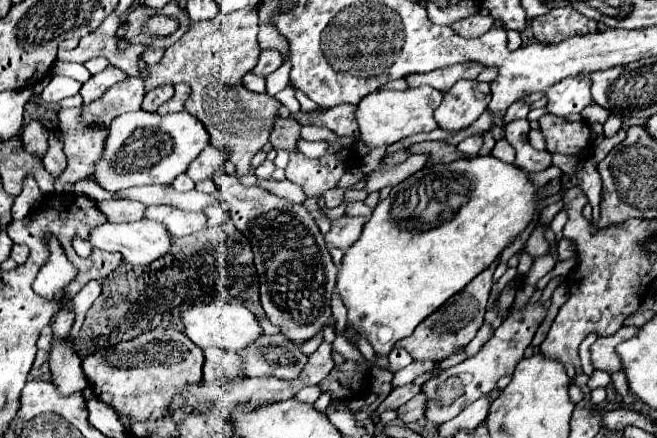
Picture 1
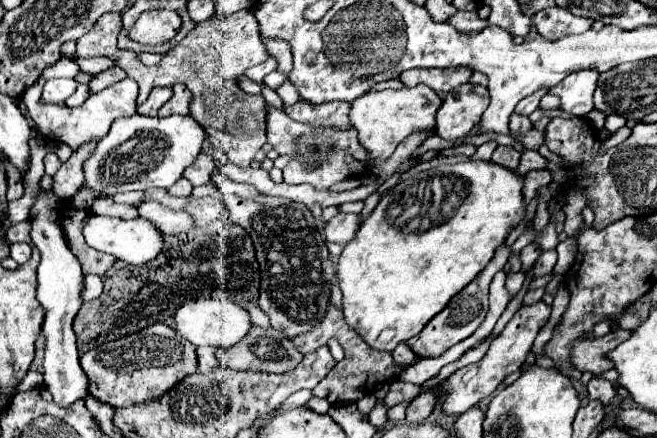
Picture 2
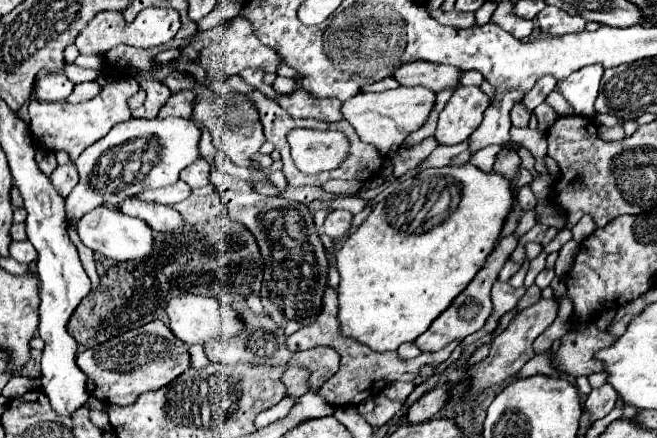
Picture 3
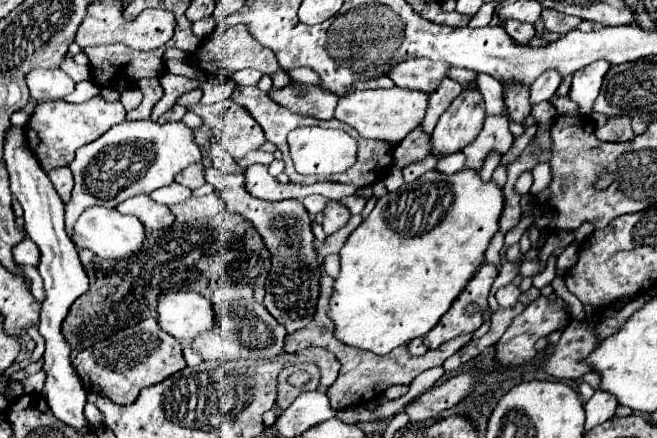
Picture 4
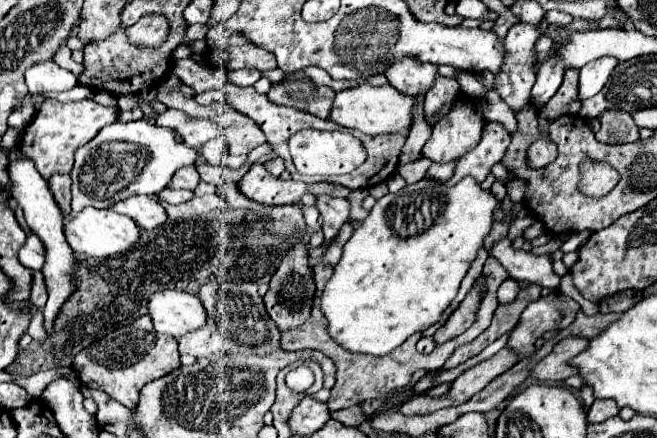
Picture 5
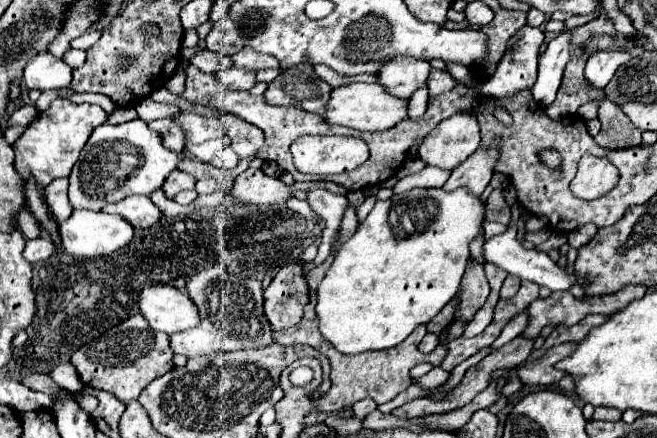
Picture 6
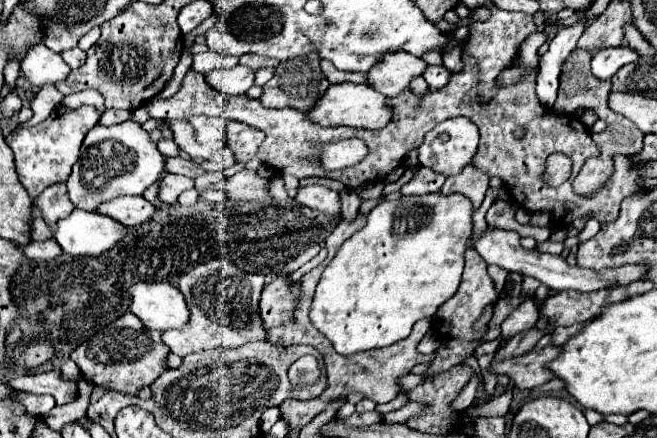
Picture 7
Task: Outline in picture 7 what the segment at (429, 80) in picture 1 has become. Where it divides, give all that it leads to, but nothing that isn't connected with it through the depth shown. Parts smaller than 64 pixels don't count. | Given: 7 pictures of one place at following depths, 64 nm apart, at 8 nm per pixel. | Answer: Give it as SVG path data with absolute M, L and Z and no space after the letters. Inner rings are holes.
M390 52L368 72L368 82L374 84L380 94L392 98L406 90L414 78L422 76L426 66L422 58L416 60L416 56L408 56L408 52Z

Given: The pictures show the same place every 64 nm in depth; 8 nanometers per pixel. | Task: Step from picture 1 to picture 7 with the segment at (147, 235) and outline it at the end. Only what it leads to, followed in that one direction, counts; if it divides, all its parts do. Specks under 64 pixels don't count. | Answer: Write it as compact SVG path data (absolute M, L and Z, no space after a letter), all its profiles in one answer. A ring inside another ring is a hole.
M74 210L56 224L54 240L70 256L100 256L122 242L128 228L100 212Z

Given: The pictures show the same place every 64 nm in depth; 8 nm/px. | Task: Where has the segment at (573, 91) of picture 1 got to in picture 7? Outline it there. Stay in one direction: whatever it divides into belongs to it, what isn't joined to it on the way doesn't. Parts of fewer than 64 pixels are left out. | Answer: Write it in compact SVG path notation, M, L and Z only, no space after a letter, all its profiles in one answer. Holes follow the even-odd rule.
M602 48L592 56L592 76L598 80L610 80L618 68L638 60L638 54L630 48Z

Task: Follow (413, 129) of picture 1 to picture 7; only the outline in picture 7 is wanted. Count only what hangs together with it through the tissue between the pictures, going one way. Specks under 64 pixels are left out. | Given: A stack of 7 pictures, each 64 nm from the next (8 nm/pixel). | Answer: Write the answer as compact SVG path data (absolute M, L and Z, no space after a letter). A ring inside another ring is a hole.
M334 84L328 88L328 92L320 98L320 104L312 108L312 112L306 112L316 124L322 126L352 126L352 128L368 128L368 130L380 130L394 118L394 108L386 104L386 98L374 90L370 84Z

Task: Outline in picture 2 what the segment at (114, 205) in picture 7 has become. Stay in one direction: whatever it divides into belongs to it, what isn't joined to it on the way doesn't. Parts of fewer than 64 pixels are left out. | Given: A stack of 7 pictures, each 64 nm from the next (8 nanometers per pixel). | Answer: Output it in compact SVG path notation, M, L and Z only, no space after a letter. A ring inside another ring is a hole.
M144 202L144 204L140 204L138 212L142 218L152 220L160 228L162 234L178 236L182 232L190 232L196 226L194 218L188 212L170 210L158 202Z

